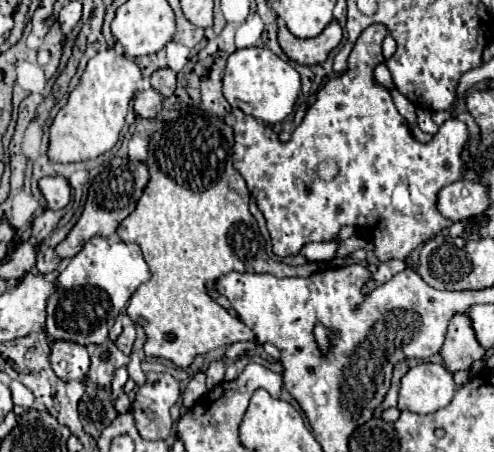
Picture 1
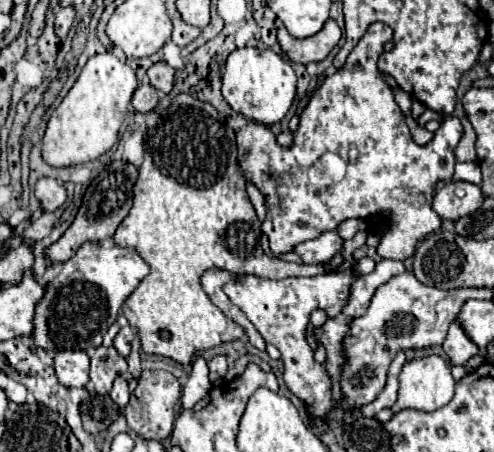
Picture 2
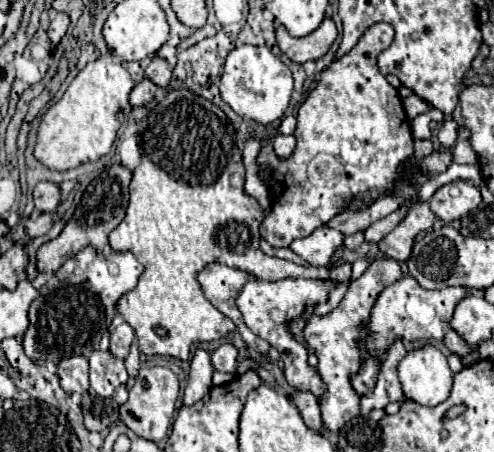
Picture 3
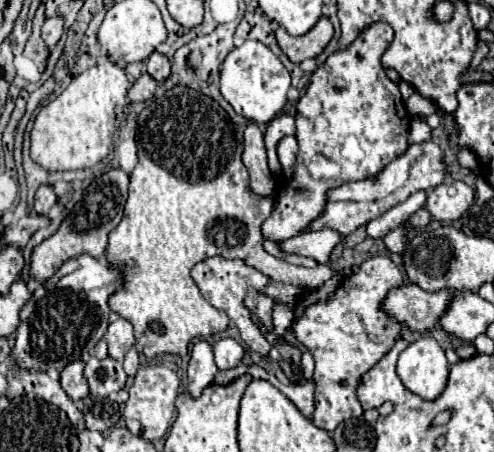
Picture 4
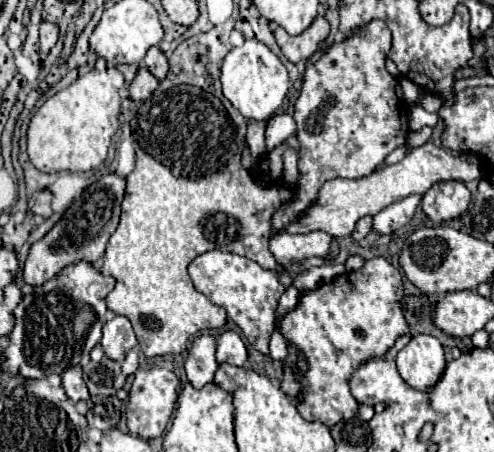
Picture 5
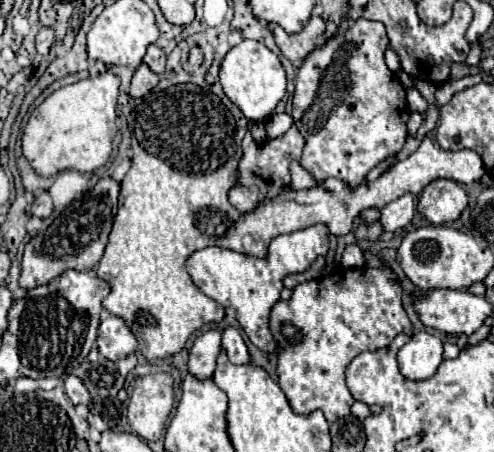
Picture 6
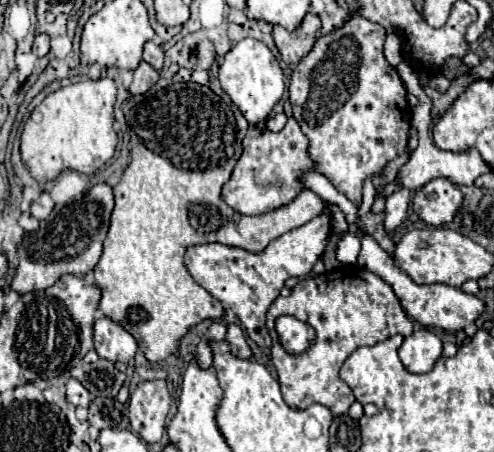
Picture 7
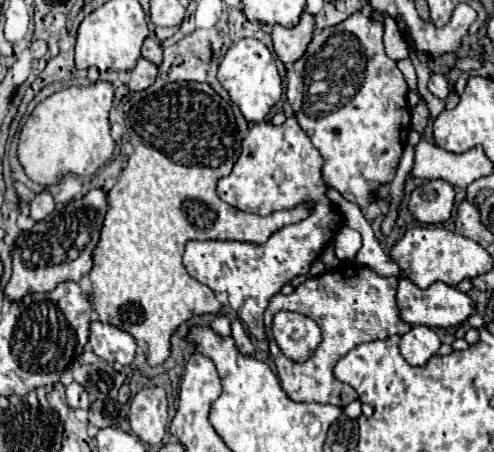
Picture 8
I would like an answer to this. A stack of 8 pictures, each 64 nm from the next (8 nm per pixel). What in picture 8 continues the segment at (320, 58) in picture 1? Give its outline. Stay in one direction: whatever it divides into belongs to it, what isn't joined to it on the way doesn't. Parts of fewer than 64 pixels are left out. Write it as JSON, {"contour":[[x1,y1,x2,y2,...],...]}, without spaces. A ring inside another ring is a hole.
{"contour":[[302,12,300,22,294,28,282,28,276,24,272,30,276,56,284,64,294,64,306,52,306,46,312,40,312,30,314,30,314,16,308,12]]}

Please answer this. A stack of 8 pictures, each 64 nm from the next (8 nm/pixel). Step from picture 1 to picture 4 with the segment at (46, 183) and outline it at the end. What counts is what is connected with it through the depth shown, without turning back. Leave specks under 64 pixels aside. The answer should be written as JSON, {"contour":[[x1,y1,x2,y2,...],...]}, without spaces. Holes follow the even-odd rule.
{"contour":[[40,186,36,192,36,202,34,202,34,210,42,216,48,216,50,208,56,202,56,194,52,190,52,186]]}

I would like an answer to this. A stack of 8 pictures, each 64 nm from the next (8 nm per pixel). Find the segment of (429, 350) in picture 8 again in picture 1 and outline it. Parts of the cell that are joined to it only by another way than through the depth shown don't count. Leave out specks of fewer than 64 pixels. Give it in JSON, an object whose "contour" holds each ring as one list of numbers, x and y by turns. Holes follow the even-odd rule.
{"contour":[[422,362,412,366,400,382,398,410,430,414,450,404,456,384,452,374,438,362]]}

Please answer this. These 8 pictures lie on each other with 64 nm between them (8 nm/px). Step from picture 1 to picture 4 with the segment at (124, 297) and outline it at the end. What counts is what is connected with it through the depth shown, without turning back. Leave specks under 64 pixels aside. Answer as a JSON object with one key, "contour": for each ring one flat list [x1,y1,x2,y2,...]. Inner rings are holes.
{"contour":[[82,254,64,262,64,266,44,282,30,296,28,304,20,310,20,328,16,330,16,342,12,348,14,364,24,370,46,372,54,368,64,370,72,360,88,360,94,346,106,334,108,328,108,296,122,286,122,270,110,268,102,258]]}

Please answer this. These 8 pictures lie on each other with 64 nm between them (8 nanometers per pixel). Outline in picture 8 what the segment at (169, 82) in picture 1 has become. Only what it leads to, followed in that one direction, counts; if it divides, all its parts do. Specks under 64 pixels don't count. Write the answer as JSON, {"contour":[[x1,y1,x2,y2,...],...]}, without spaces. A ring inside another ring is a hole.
{"contour":[[148,36,148,38,144,40,142,56,144,56,146,60,154,62,156,66,160,66,160,62,162,62,162,46,160,46,160,42,158,42,154,36]]}

